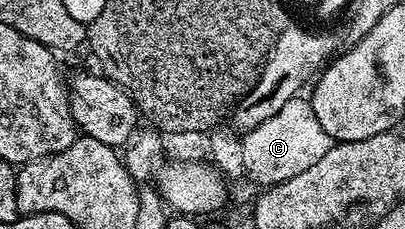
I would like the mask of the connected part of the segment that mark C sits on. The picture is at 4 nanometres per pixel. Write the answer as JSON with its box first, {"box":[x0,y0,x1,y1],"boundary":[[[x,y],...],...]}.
{"box":[242,95,335,187],"boundary":[[[298,95],[288,100],[278,114],[242,136],[244,176],[261,185],[259,187],[277,185],[294,178],[323,159],[335,143],[333,137],[323,130],[312,102],[303,98]]]}

